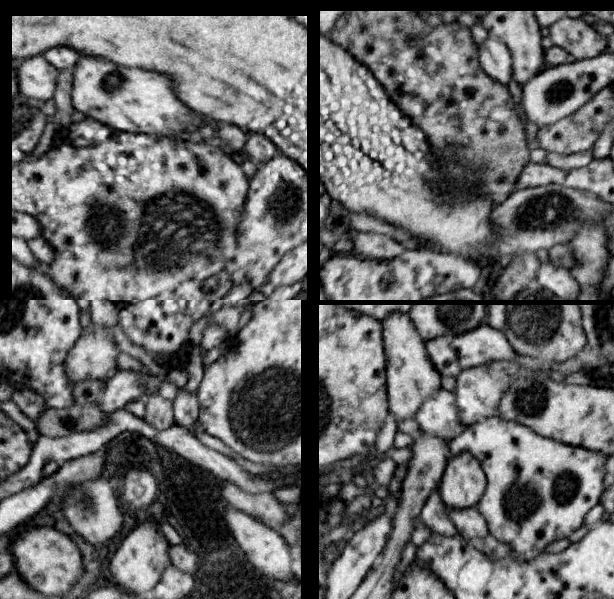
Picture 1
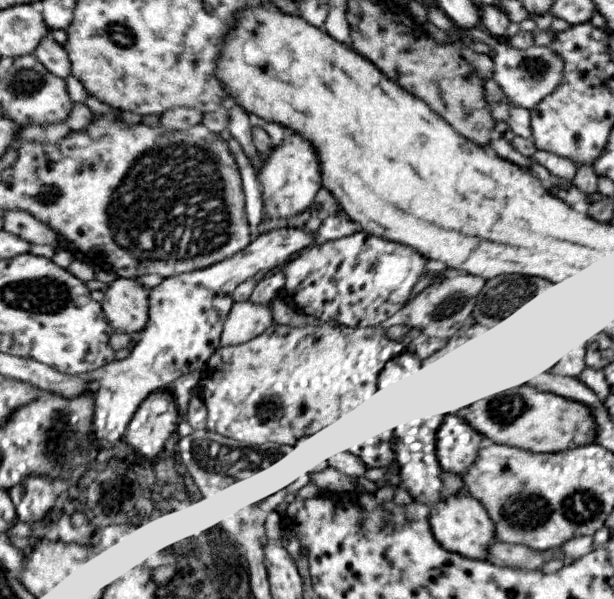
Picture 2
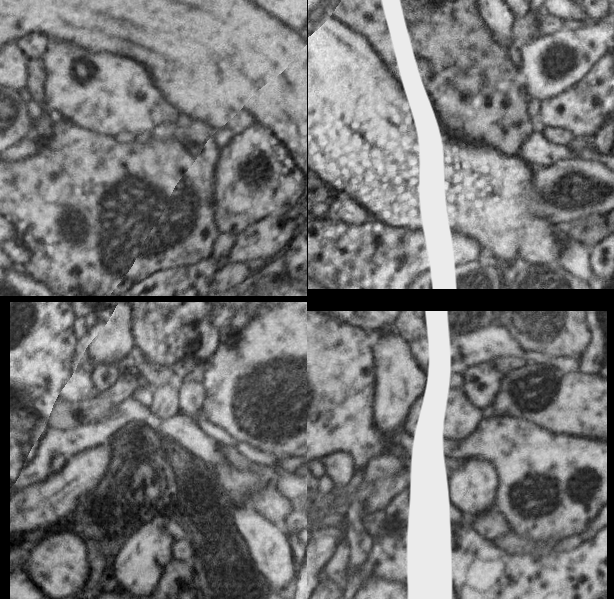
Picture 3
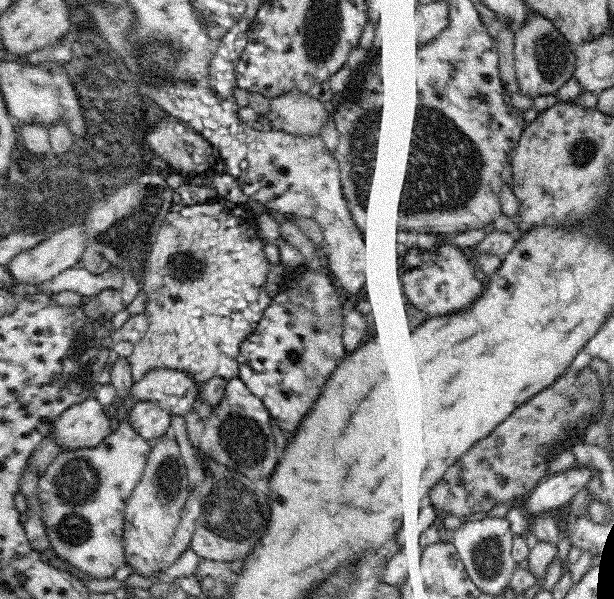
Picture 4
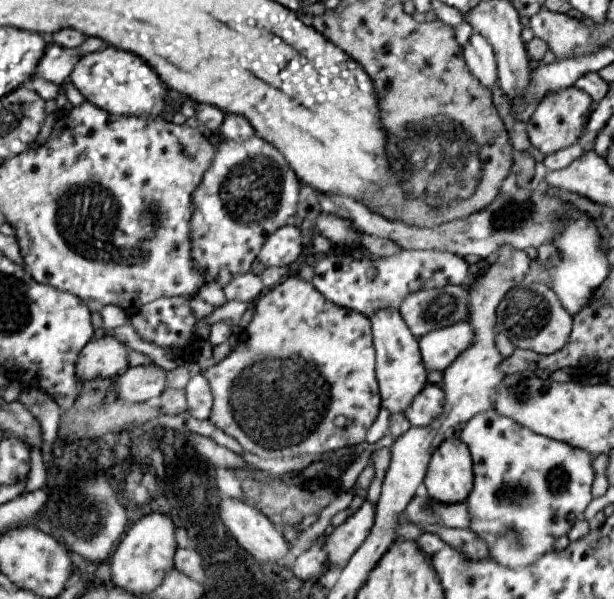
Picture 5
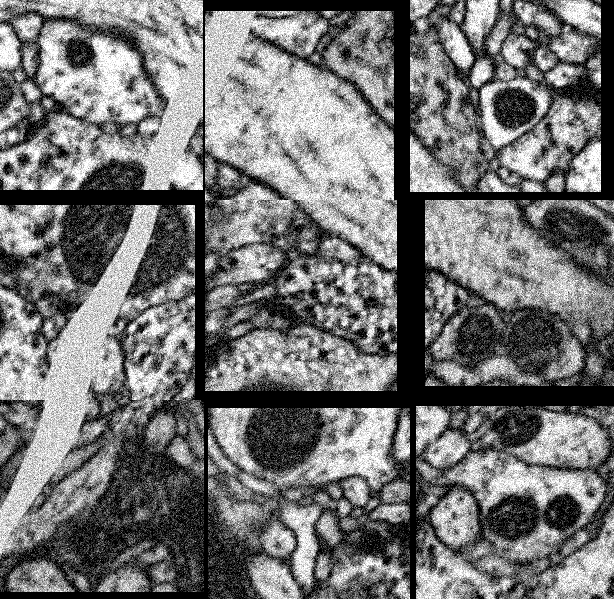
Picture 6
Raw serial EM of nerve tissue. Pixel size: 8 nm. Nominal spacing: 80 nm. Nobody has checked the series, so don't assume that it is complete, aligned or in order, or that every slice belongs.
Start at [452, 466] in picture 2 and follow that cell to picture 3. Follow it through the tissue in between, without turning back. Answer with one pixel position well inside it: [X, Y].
[454, 417]

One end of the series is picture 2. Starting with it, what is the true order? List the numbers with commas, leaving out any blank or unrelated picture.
2, 4, 6, 3, 1, 5

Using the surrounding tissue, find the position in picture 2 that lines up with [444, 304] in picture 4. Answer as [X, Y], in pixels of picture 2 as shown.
[305, 172]

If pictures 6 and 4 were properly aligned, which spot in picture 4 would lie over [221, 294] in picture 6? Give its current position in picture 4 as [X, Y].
[317, 236]

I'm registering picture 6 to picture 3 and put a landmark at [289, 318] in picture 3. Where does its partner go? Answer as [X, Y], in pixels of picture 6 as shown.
[271, 332]

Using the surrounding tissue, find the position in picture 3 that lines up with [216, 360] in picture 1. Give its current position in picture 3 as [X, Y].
[219, 347]

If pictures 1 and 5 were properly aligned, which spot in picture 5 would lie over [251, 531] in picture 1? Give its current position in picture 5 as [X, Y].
[255, 531]

